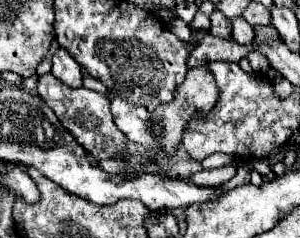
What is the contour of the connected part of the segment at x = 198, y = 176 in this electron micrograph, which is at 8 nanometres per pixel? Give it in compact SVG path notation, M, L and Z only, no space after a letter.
M227 165L218 169L194 173L194 183L202 186L216 186L228 182L236 174L236 167Z

